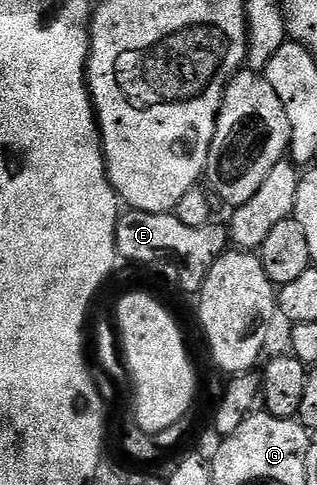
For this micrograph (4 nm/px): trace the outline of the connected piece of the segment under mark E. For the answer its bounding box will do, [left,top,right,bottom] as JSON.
[118,209,228,292]

